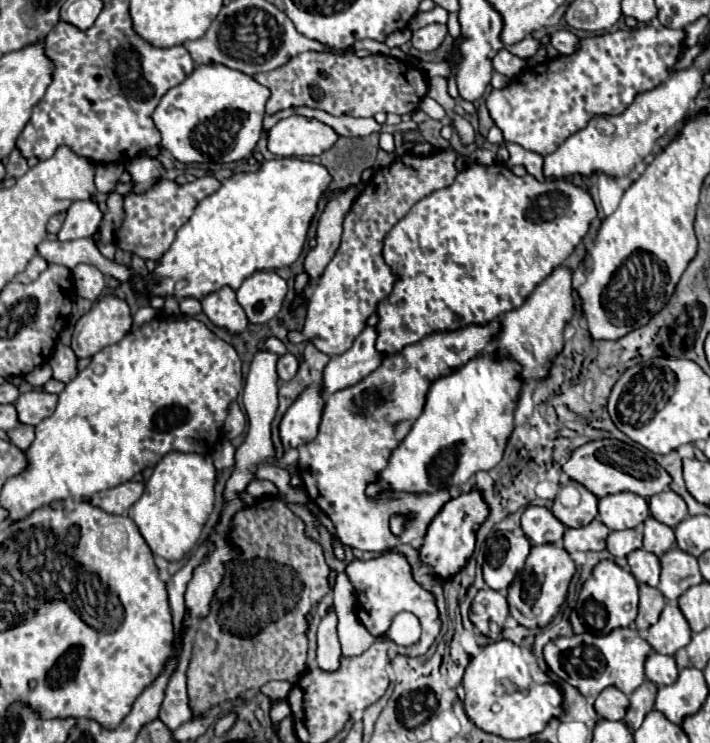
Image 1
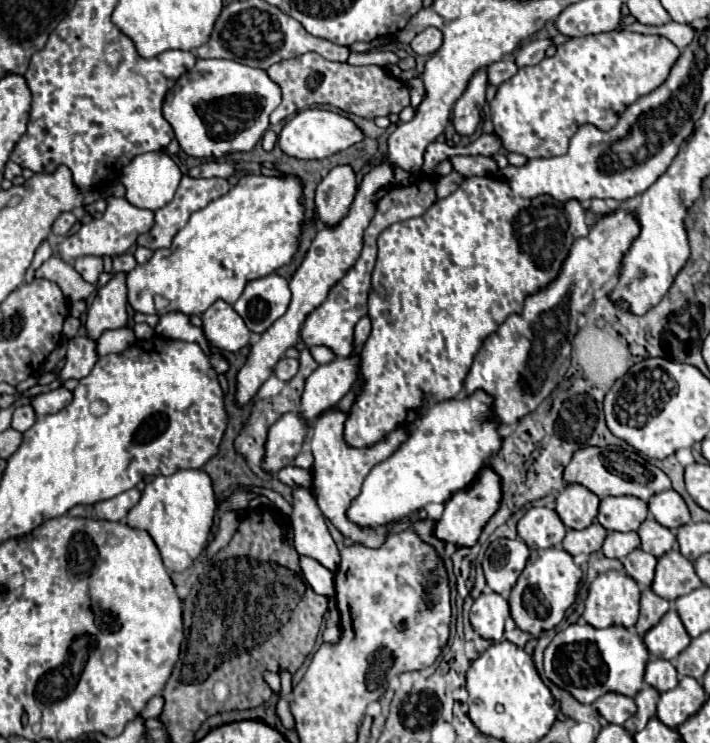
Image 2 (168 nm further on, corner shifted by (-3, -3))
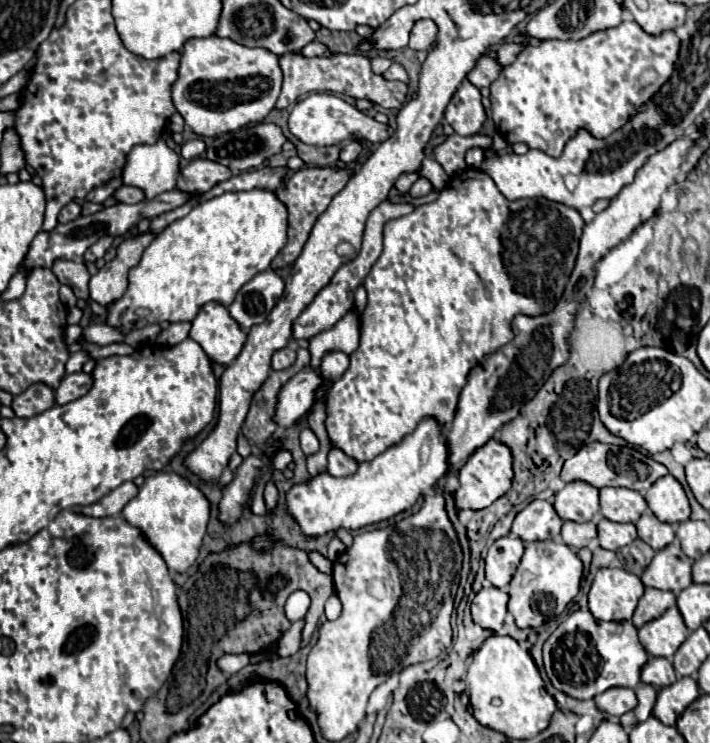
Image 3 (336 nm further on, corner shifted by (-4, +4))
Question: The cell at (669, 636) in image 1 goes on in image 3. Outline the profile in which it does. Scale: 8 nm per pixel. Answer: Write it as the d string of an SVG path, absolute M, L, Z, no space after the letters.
M670 607L662 617L648 621L638 629L640 643L652 657L670 659L682 641L690 635L678 607Z

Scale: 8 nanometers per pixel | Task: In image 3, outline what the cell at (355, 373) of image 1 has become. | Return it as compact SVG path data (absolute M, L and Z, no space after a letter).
M308 367L288 379L288 383L284 383L284 387L280 389L280 399L276 401L276 415L272 417L276 419L276 425L288 429L300 417L304 417L310 411L314 393L322 381L324 379L320 371L312 371Z

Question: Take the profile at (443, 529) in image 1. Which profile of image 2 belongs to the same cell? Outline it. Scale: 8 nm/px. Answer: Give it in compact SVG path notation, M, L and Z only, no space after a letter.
M483 468L471 486L459 490L451 496L451 500L445 504L445 512L441 520L435 524L435 536L447 544L453 544L457 548L471 548L477 544L481 530L489 522L489 518L497 512L501 502L501 482L499 476L491 468Z

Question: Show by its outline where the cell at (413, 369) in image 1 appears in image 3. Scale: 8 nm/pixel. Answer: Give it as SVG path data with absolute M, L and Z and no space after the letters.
M330 449L328 455L328 473L334 477L346 477L346 475L354 475L358 469L358 463L354 459L350 459L348 455L344 455L338 449Z

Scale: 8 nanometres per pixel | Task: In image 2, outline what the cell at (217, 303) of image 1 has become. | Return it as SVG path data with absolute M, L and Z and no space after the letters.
M217 300L209 306L209 310L201 316L203 318L203 332L209 344L217 346L219 350L237 352L249 344L251 332L247 330L243 318L235 314L233 306Z

